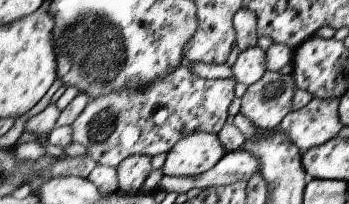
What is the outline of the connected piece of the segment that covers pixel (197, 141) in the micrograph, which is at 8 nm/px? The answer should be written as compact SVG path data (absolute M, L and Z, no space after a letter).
M188 134L167 153L162 172L175 178L194 177L213 168L225 153L216 134Z

